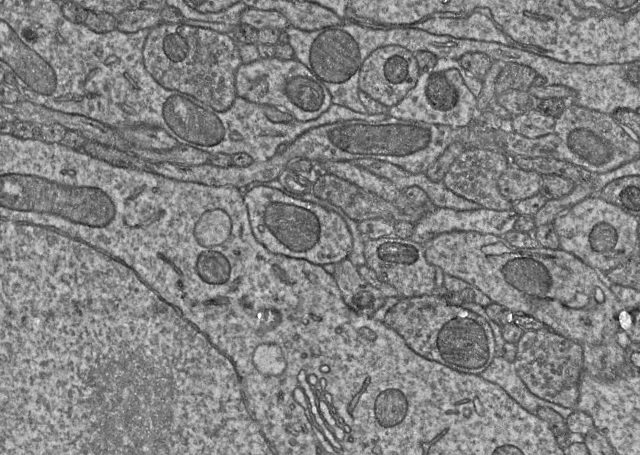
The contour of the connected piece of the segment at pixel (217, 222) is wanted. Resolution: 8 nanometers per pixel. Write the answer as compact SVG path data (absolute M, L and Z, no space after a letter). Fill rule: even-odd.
M221 209L206 211L197 222L194 233L197 241L205 247L224 243L231 233L231 220Z

